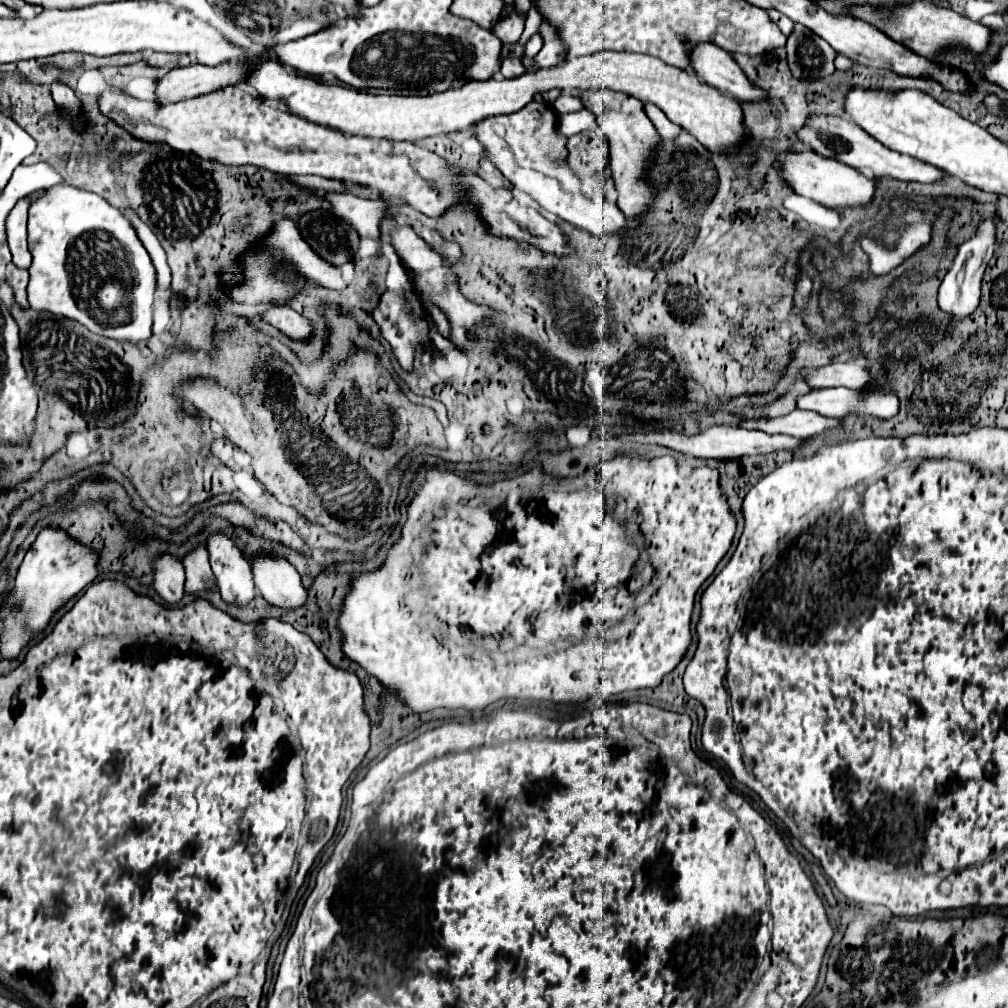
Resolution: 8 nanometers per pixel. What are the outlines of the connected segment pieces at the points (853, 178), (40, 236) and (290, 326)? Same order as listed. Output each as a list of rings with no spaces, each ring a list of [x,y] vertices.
[[[796,150],[796,152],[782,152],[776,154],[776,162],[772,168],[780,174],[780,178],[800,196],[806,196],[822,206],[836,208],[836,206],[864,206],[872,200],[874,194],[874,180],[866,178],[858,170],[832,160],[824,158],[812,150]]]
[[[56,184],[28,208],[32,254],[28,304],[72,318],[114,340],[142,342],[152,336],[156,270],[128,218],[98,194]]]
[[[288,306],[270,308],[268,312],[264,312],[262,318],[264,318],[268,324],[276,326],[282,334],[292,336],[294,340],[306,340],[306,338],[310,338],[312,332],[314,332],[314,326],[312,326],[304,316],[300,316],[298,312],[294,312],[294,310],[288,308]]]

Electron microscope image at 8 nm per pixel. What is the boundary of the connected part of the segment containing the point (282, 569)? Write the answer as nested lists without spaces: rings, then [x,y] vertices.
[[[260,550],[250,554],[248,562],[256,590],[266,602],[286,610],[306,602],[306,588],[300,582],[300,574],[284,556],[272,556]]]

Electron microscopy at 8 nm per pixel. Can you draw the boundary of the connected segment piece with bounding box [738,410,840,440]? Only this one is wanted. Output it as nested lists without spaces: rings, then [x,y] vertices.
[[[792,410],[790,414],[776,418],[742,418],[738,424],[738,428],[744,430],[760,430],[766,434],[788,434],[802,440],[838,426],[840,422],[836,418],[826,418],[816,412],[802,412],[802,410]]]

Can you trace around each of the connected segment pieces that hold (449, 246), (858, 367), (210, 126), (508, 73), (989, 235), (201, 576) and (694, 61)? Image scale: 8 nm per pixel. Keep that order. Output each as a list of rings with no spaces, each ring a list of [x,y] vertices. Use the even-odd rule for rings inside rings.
[[[432,232],[432,244],[438,246],[438,250],[440,250],[442,254],[446,254],[448,258],[452,258],[452,260],[458,260],[458,258],[462,256],[460,248],[458,248],[454,242],[446,242],[442,236],[438,236],[438,232]]]
[[[848,360],[848,362],[832,362],[822,368],[802,368],[800,378],[816,390],[822,388],[864,388],[866,384],[872,382],[872,376],[866,372],[864,364],[858,360]]]
[[[228,86],[210,94],[204,94],[200,98],[190,98],[184,102],[176,102],[176,104],[134,104],[132,96],[124,96],[112,90],[106,90],[100,96],[100,110],[102,114],[106,114],[108,118],[112,118],[120,128],[128,130],[130,134],[134,134],[140,140],[146,142],[166,142],[172,148],[180,150],[180,152],[194,152],[202,158],[208,160],[218,160],[222,164],[232,164],[232,166],[242,166],[242,164],[254,164],[254,166],[262,166],[268,168],[272,172],[282,172],[282,174],[316,174],[316,176],[324,176],[324,178],[336,178],[336,180],[348,180],[354,184],[362,184],[362,186],[370,186],[386,196],[398,196],[404,198],[412,208],[416,208],[418,212],[426,214],[426,216],[440,216],[444,214],[450,206],[454,206],[456,202],[472,202],[478,206],[480,216],[484,218],[484,222],[488,224],[490,232],[496,236],[508,236],[514,238],[518,242],[528,242],[534,244],[546,252],[554,252],[558,256],[570,254],[572,248],[566,246],[564,234],[558,228],[556,222],[548,220],[542,212],[538,212],[532,206],[524,206],[520,204],[514,194],[506,188],[492,188],[490,184],[486,184],[480,176],[472,176],[472,174],[462,174],[458,170],[454,170],[446,160],[442,160],[440,156],[426,152],[410,142],[390,142],[384,138],[360,138],[360,136],[350,136],[348,140],[336,132],[330,130],[326,126],[320,124],[312,124],[300,116],[292,116],[280,110],[274,110],[270,106],[266,106],[262,100],[252,98],[248,94],[244,94],[238,86]]]
[[[512,56],[512,58],[506,58],[502,62],[502,68],[500,68],[500,76],[502,78],[516,78],[516,76],[522,76],[526,72],[522,60],[518,56]]]
[[[986,218],[978,226],[978,232],[968,242],[964,242],[958,248],[958,254],[954,258],[954,266],[948,270],[946,278],[942,280],[940,296],[938,296],[940,308],[946,314],[950,314],[952,318],[956,318],[956,320],[966,318],[966,316],[970,316],[978,308],[980,284],[982,284],[984,270],[986,270],[986,266],[988,266],[988,262],[990,262],[990,258],[994,254],[994,244],[996,244],[996,222],[994,222],[994,218]]]
[[[204,546],[190,550],[184,556],[182,564],[184,564],[184,572],[186,572],[186,592],[194,594],[198,590],[210,588],[216,582],[212,568],[208,564],[208,552]]]
[[[712,42],[690,46],[688,70],[694,72],[708,86],[730,90],[732,96],[748,102],[764,100],[768,96],[764,90],[752,86],[740,66],[732,60],[732,56]]]

